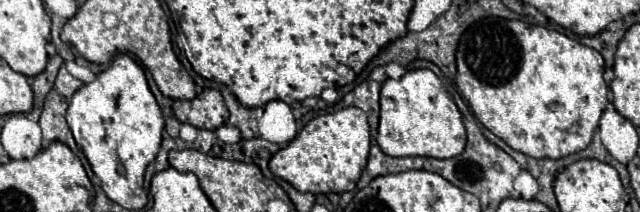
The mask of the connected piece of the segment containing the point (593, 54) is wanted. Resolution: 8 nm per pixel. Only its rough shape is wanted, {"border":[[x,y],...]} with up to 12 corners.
{"border":[[484,18],[456,86],[532,158],[584,150],[604,58],[566,34]]}

